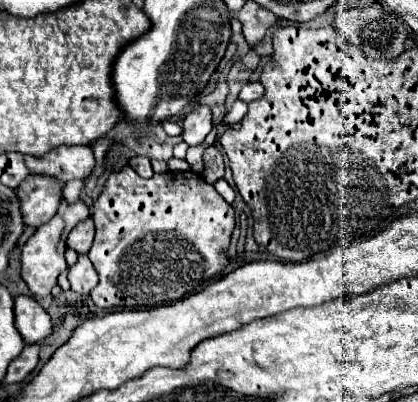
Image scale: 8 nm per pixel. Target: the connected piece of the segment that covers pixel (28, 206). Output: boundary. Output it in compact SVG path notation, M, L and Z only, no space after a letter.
M28 176L16 188L16 196L20 196L24 224L38 228L56 214L62 190L60 182L50 176Z

